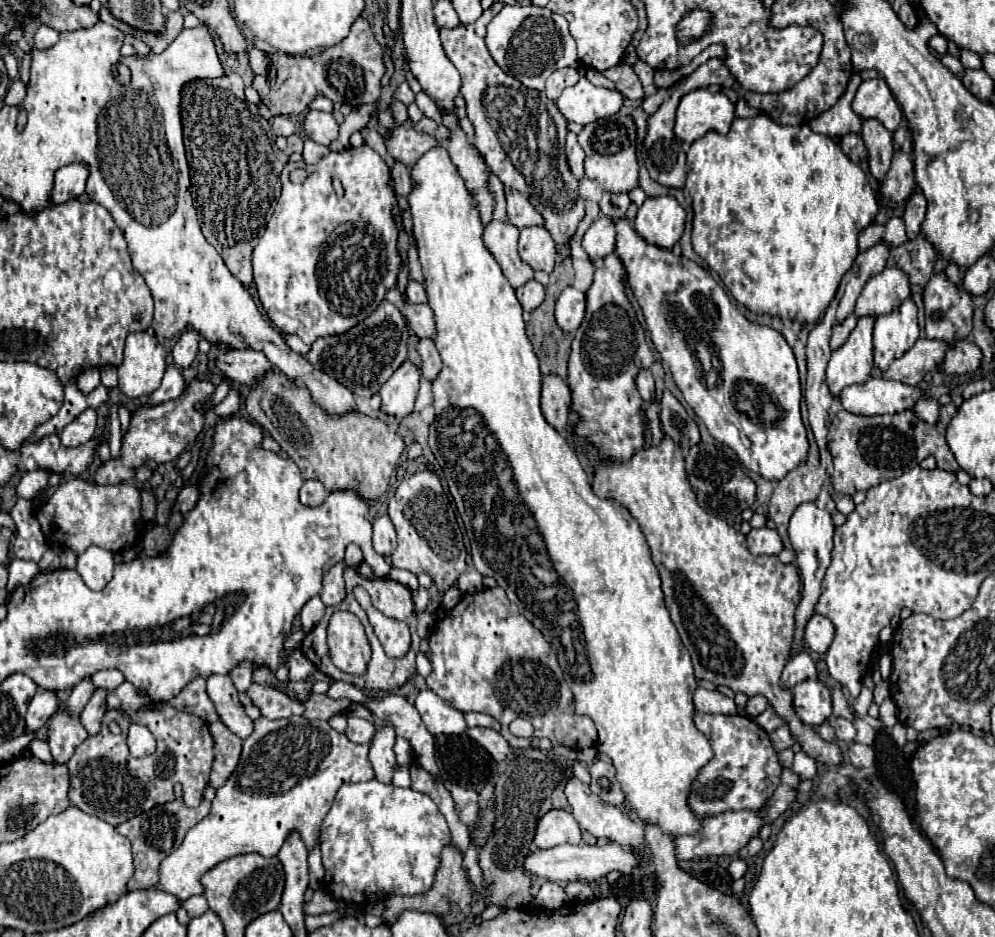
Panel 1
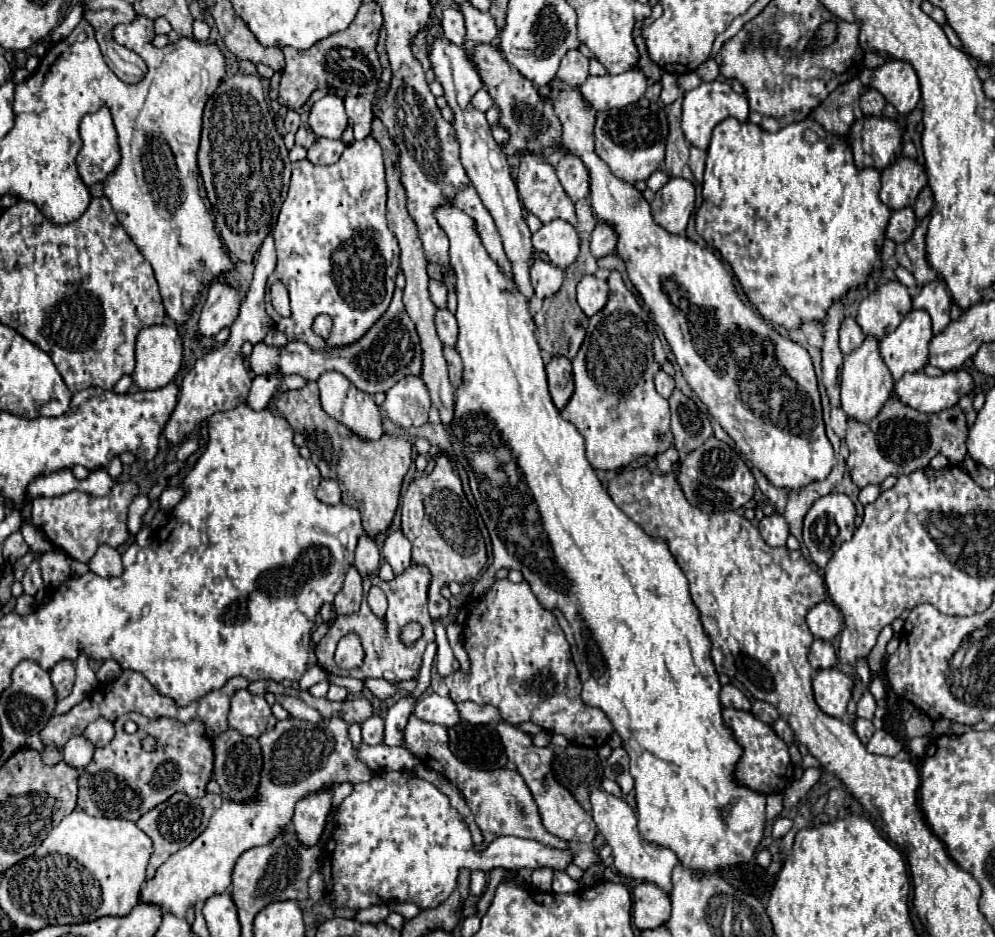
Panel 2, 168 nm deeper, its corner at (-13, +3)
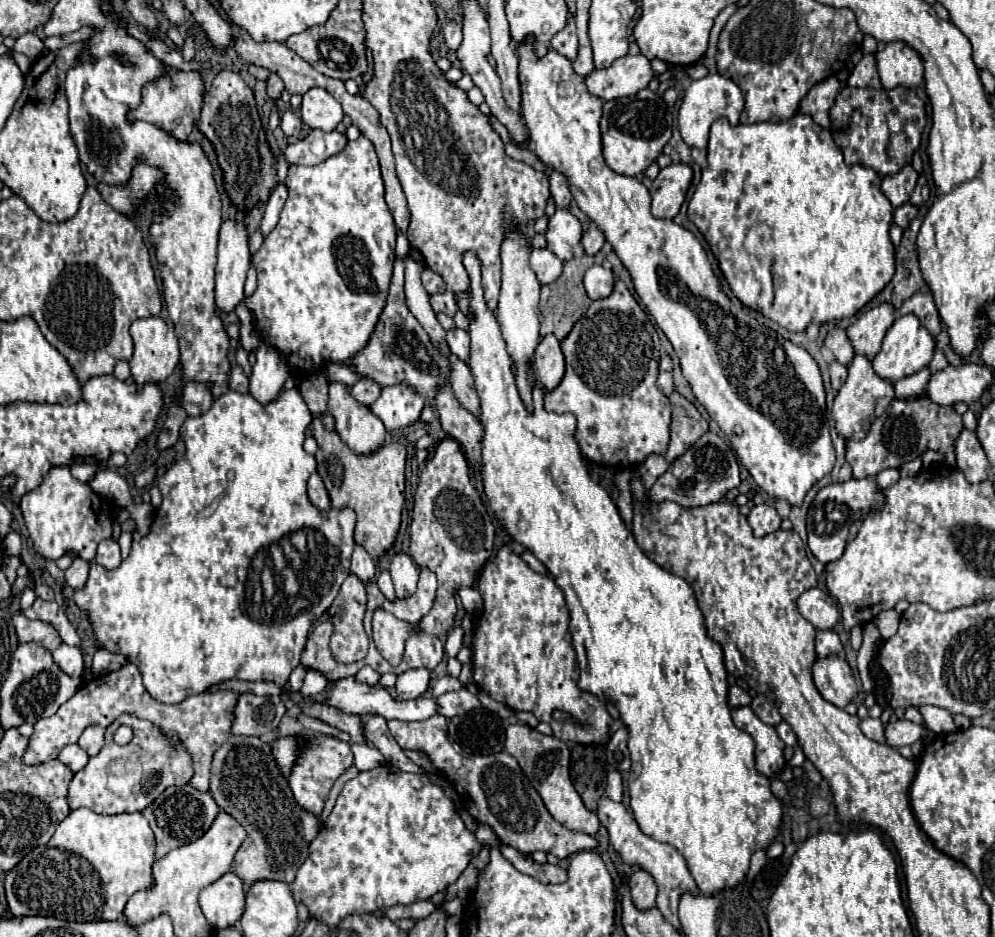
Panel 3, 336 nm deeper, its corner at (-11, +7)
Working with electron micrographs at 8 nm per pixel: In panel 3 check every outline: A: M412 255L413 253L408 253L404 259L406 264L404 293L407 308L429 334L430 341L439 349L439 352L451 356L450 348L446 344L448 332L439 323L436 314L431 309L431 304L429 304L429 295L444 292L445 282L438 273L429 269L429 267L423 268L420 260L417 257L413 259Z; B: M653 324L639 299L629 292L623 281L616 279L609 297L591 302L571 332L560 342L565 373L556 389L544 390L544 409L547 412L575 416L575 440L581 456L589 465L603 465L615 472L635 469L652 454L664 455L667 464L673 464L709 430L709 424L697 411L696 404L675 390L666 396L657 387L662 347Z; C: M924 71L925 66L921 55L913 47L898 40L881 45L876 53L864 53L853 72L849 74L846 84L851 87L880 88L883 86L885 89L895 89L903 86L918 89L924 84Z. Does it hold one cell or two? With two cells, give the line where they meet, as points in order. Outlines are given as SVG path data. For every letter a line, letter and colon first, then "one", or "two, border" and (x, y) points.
A: two, border (424, 268), (420, 272), (419, 277), (422, 287), (429, 294)
B: two, border (668, 396), (671, 420), (669, 425), (669, 441), (664, 454)
C: two, border (876, 53), (876, 69), (882, 85)

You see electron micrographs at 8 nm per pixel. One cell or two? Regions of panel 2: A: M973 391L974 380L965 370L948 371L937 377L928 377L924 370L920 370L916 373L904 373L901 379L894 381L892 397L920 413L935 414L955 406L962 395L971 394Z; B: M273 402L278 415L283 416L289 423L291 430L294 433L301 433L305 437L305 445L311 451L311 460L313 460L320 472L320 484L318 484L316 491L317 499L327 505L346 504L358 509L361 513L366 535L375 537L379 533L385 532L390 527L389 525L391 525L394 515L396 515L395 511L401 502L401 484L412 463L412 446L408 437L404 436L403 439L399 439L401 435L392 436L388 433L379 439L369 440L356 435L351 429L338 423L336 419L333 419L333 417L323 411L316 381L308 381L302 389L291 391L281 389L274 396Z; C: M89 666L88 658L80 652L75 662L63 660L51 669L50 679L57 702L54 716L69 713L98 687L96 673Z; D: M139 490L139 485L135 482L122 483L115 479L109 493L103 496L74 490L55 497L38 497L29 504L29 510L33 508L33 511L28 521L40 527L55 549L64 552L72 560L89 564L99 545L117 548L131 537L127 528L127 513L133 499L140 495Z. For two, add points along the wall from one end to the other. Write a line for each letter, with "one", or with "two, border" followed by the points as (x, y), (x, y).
A: one
B: two, border (320, 478), (332, 478), (338, 484), (341, 490), (342, 503)
C: two, border (74, 662), (75, 675), (73, 686), (70, 692), (57, 702)
D: one

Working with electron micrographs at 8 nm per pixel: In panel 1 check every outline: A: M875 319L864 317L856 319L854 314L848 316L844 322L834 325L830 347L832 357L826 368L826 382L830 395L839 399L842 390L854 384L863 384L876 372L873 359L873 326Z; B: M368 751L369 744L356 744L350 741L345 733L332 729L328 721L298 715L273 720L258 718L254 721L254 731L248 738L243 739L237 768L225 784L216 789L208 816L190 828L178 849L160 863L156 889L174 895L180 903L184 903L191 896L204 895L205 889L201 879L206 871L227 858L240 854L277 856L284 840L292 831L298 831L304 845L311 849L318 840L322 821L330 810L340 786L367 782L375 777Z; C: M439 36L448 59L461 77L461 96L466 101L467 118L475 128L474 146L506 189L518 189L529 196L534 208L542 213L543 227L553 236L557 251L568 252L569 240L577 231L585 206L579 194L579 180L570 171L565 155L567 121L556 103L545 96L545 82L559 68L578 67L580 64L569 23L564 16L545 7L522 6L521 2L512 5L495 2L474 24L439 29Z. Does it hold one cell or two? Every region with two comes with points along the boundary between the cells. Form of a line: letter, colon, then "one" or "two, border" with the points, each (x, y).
A: two, border (857, 319), (847, 339), (832, 351)
B: one
C: two, border (503, 5), (487, 24), (484, 36), (487, 50), (502, 70), (527, 87), (544, 93)

